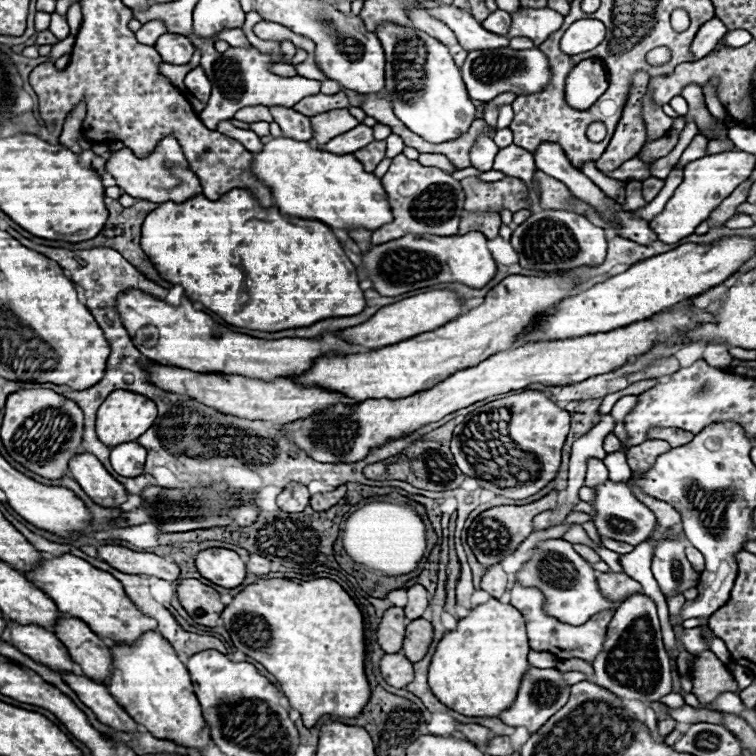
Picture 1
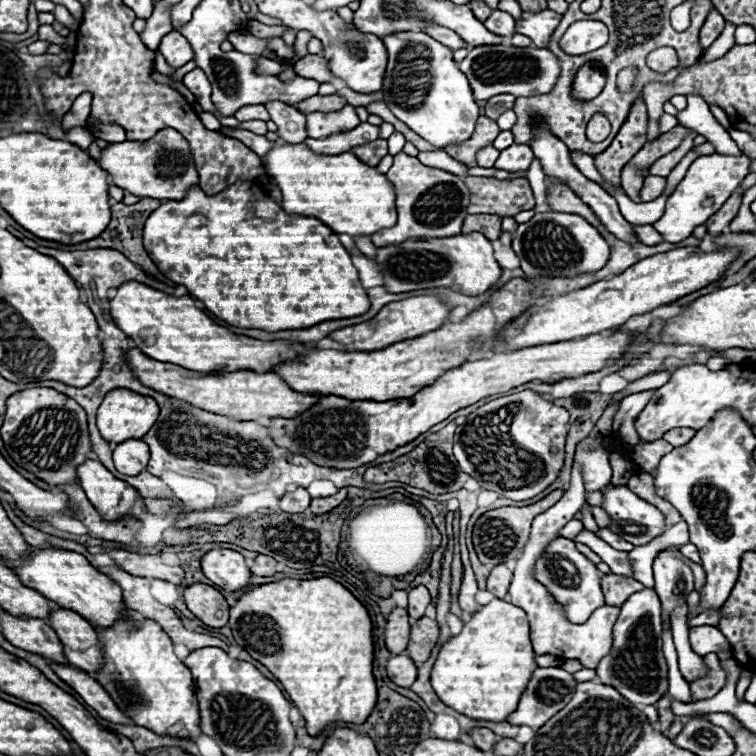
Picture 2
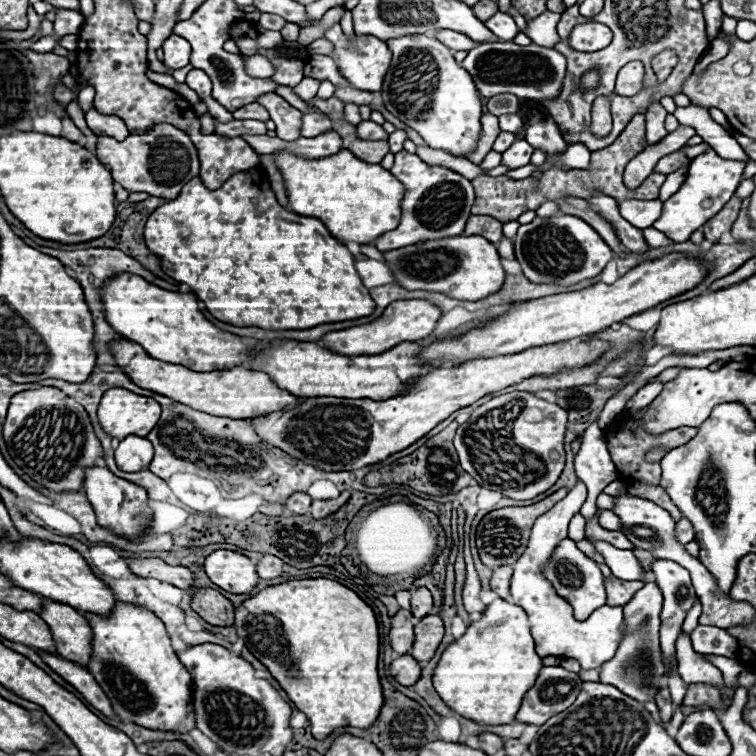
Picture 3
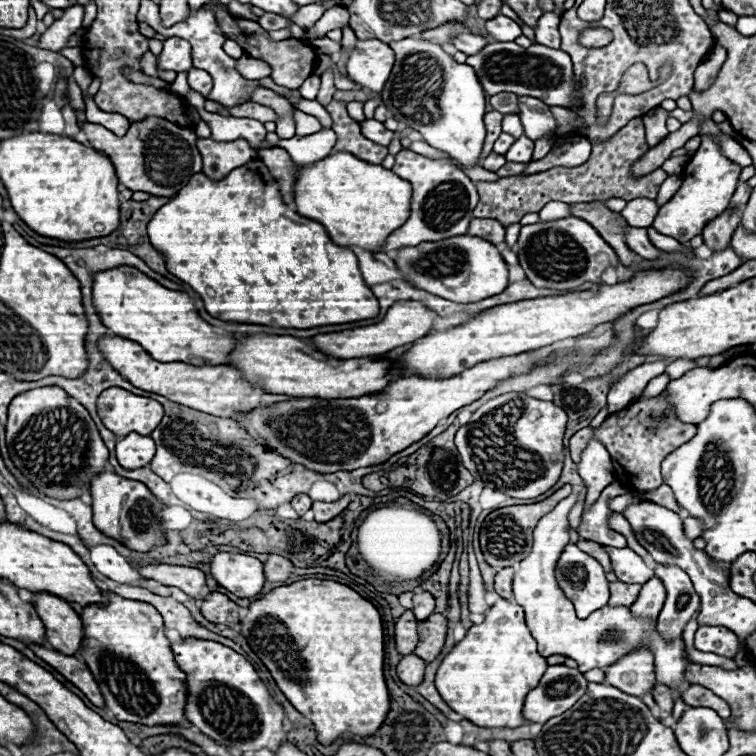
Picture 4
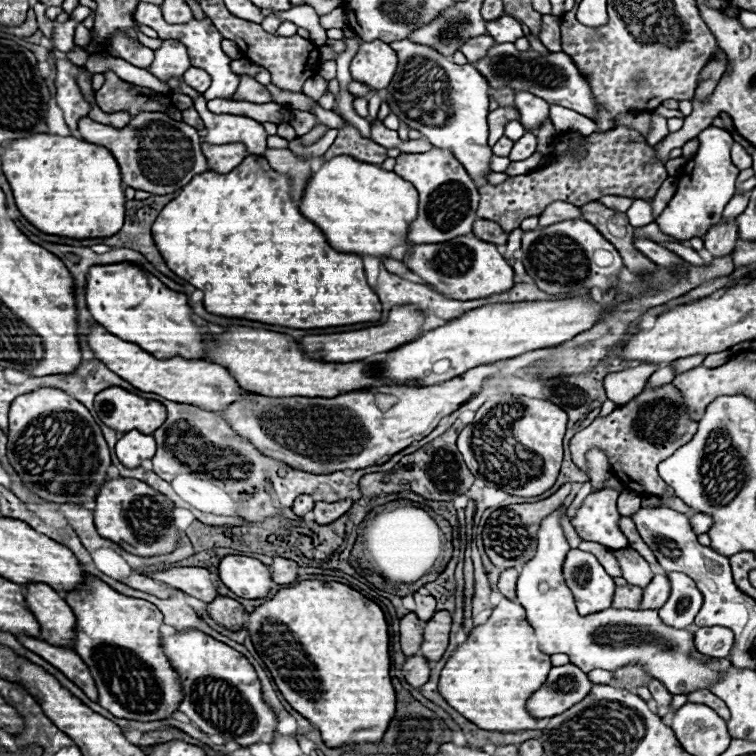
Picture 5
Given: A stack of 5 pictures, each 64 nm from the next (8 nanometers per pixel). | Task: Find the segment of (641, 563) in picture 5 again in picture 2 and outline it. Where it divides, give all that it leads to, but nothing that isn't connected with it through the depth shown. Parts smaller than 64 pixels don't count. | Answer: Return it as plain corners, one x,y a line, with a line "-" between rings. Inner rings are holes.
580,530
574,538
574,542
582,542
586,546
590,546
600,558
602,562
606,562
610,566
610,570
614,574
620,574
620,576
632,576
632,568
628,564
628,552
620,552
620,550
614,550
612,546
608,546
604,540
600,540
598,536
594,536
592,532
588,530

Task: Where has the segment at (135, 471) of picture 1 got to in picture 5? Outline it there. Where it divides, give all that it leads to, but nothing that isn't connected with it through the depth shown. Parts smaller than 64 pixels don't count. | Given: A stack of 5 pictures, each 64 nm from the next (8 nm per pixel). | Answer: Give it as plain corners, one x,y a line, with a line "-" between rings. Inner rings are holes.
138,430
126,432
116,444
116,456
126,468
138,468
142,460
152,458
156,452
154,436
140,434

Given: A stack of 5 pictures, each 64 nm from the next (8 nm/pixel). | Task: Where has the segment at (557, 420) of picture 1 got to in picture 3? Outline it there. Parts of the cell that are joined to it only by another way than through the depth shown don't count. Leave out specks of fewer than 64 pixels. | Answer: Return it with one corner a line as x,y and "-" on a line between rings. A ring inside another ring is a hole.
516,392
516,400
522,400
524,408
512,424
514,444
518,444
526,452
536,450
534,454
546,464
546,476
542,476
542,480
534,480
534,484
530,484
530,498
534,498
534,496
546,492
558,480
558,476
564,468
564,432
566,432
568,412
564,408
558,408
558,404
536,398
530,392

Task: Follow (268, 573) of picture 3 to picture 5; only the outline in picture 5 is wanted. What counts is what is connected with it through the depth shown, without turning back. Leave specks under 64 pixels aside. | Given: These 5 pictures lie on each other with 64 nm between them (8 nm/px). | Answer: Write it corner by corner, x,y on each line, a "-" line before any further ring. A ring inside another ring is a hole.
274,558
270,564
270,576
276,584
290,584
296,582
296,574
298,574
298,564
294,564
292,560
286,558

